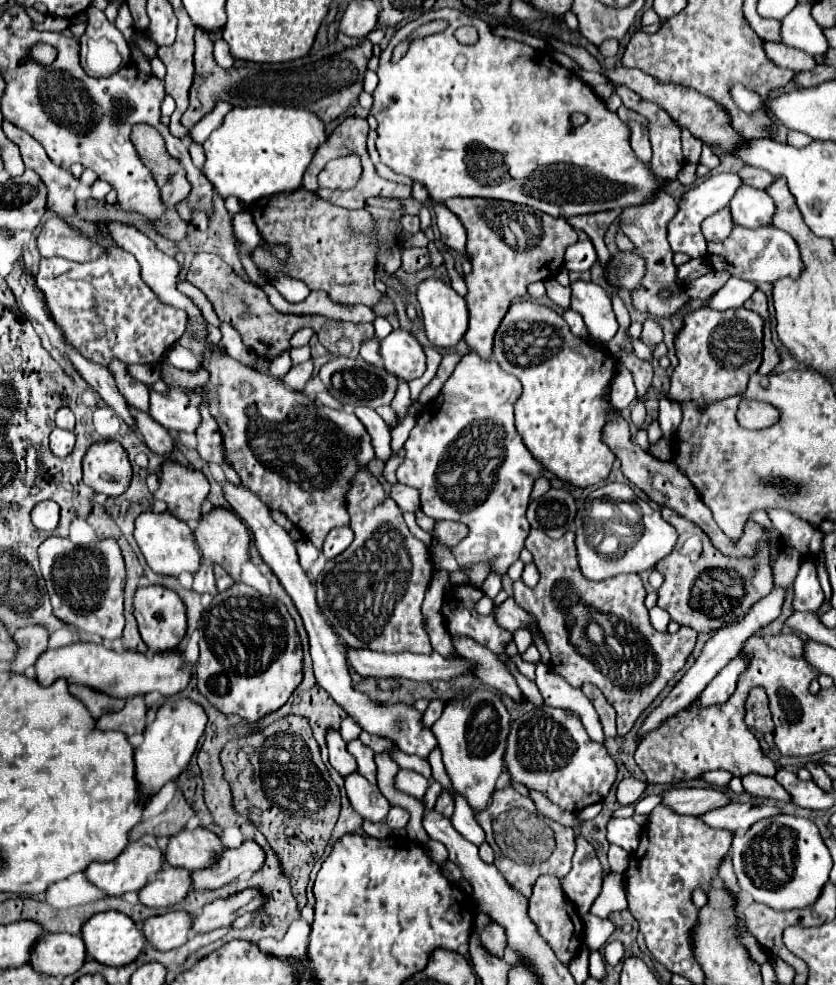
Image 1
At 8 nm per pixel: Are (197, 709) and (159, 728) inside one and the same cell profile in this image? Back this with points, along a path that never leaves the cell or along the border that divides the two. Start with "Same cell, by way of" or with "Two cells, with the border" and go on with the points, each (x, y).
Same cell, by way of (178, 717)

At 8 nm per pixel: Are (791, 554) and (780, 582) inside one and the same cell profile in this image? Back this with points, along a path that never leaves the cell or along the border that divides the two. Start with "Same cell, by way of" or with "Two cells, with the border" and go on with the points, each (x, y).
Same cell, by way of (787, 568)

